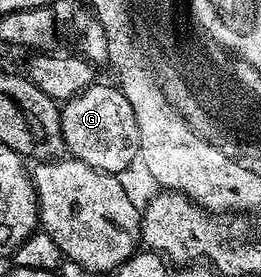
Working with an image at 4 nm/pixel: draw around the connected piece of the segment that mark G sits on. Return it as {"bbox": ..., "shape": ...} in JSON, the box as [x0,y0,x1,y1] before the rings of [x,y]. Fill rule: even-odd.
{"bbox":[60,82,139,174],"shape":[[[96,82],[88,86],[88,90],[65,101],[61,105],[60,126],[67,153],[73,159],[101,172],[122,174],[133,160],[135,163],[139,159],[138,127],[132,102],[124,98],[121,88],[110,84]]]}

